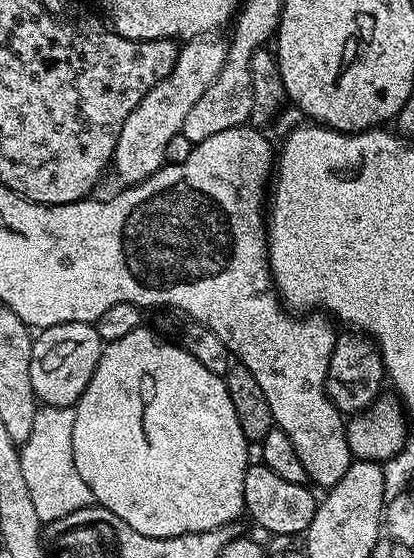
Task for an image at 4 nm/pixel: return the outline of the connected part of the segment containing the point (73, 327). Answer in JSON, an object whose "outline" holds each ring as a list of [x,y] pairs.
{"outline":[[[64,323],[44,328],[31,349],[31,389],[47,407],[73,407],[87,389],[95,365],[99,365],[103,344],[92,323]]]}

